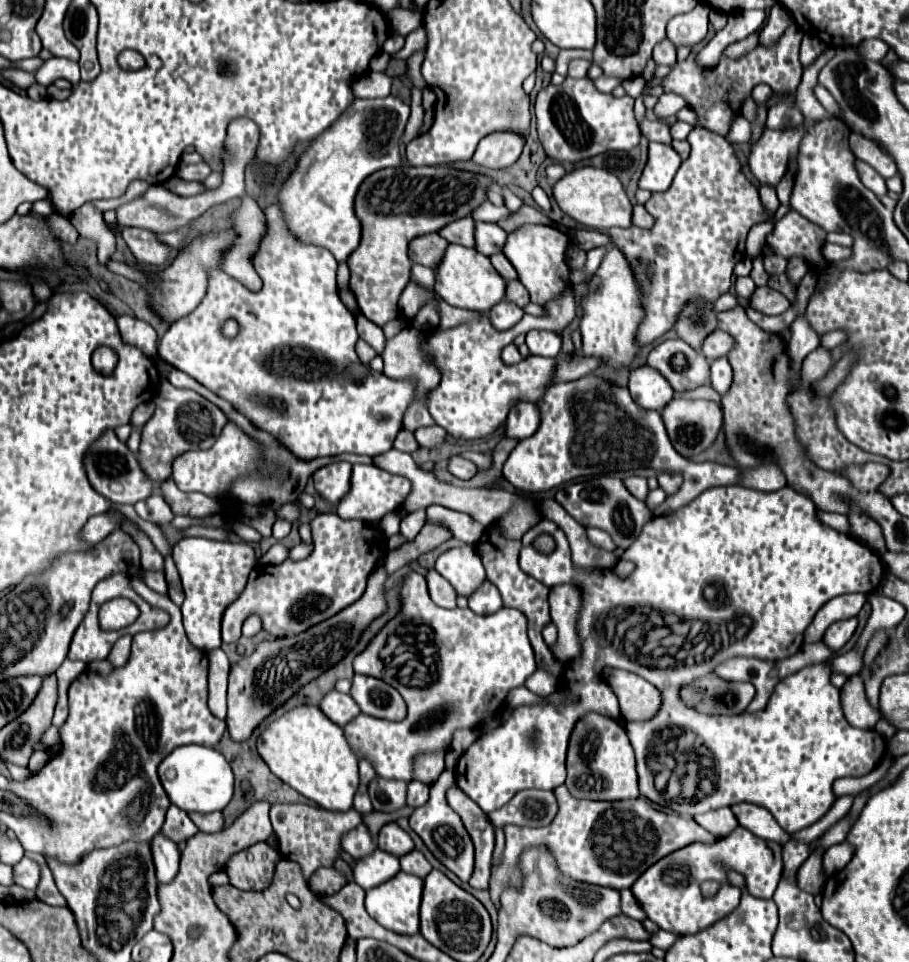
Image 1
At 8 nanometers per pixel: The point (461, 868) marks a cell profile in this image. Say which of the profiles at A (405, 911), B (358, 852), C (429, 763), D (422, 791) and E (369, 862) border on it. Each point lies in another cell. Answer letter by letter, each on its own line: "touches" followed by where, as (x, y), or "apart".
A: apart
B: apart
C: touches (438, 777)
D: touches (426, 801)
E: apart

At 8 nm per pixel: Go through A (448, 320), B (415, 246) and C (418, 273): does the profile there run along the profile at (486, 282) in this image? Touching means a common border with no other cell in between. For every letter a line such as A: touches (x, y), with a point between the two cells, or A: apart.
A: touches (459, 307)
B: touches (441, 256)
C: touches (434, 281)

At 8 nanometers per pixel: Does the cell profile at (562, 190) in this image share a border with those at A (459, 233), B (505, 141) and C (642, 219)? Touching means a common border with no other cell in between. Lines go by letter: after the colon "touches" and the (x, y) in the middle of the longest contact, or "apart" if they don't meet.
A: apart
B: apart
C: touches (630, 215)

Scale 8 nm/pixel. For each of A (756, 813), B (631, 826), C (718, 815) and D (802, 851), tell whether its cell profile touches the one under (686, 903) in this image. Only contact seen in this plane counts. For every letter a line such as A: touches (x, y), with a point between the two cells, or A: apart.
A: touches (759, 836)
B: touches (669, 854)
C: touches (729, 834)
D: touches (782, 861)

